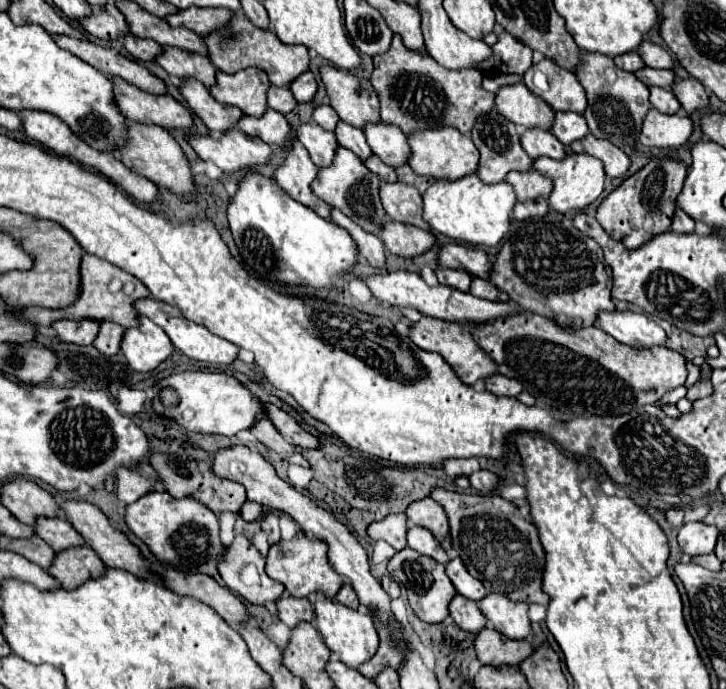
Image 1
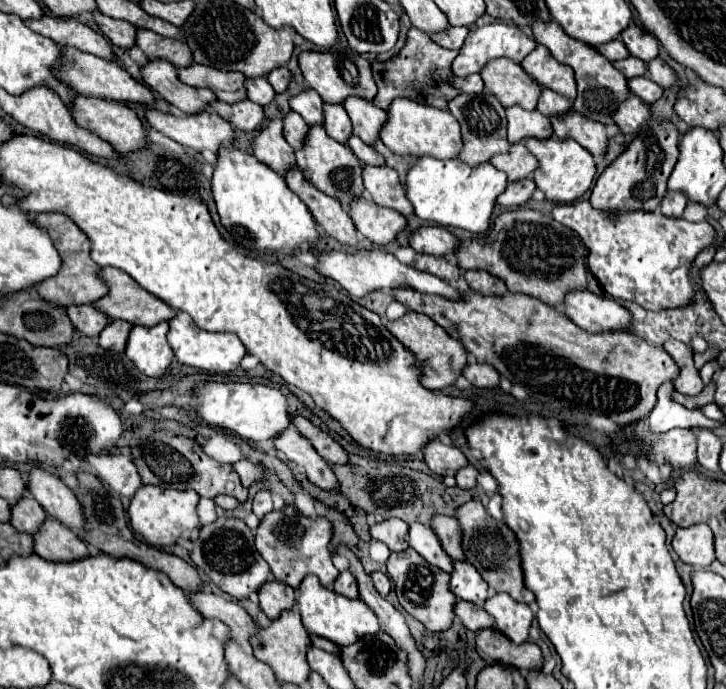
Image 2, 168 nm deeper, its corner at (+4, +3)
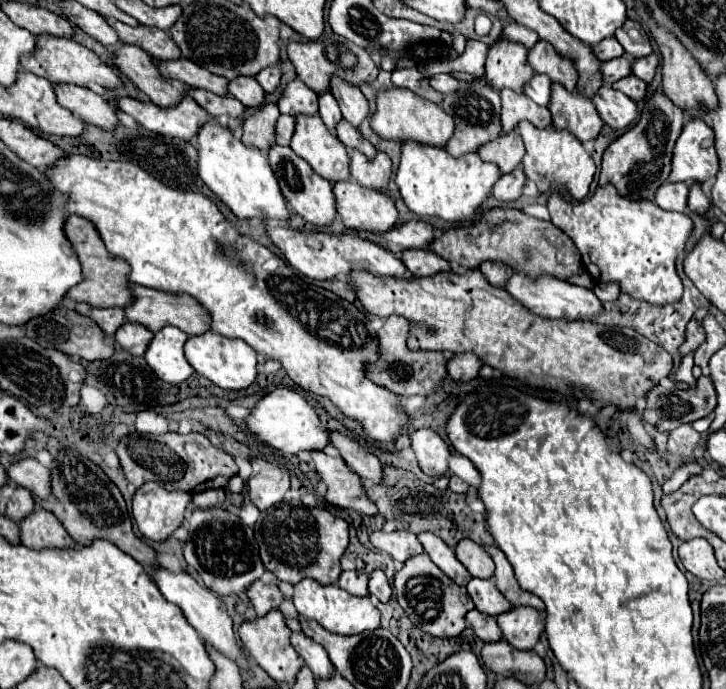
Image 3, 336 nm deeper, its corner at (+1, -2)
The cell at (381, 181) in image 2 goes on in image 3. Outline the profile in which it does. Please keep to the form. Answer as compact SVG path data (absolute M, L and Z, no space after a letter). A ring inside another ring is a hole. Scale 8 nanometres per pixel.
M353 149L349 173L351 179L359 185L379 191L381 187L387 187L387 181L391 177L391 159L383 151L377 151L373 159L367 159L361 151Z

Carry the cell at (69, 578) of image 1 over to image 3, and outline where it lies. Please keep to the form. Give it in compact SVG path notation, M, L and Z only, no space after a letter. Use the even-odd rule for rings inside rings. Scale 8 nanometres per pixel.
M35 509L29 517L25 517L21 523L21 545L31 549L43 549L43 547L75 547L75 541L69 537L61 521L47 509Z

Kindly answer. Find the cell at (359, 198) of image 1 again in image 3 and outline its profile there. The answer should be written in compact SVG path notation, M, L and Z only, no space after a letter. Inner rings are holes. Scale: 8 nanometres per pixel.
M319 115L295 117L295 133L289 145L329 183L351 179L347 149L337 141L337 135L323 125Z

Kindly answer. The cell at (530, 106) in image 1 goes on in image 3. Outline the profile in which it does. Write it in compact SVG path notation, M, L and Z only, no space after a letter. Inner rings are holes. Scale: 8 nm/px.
M501 37L491 45L489 59L485 63L485 79L495 89L513 89L523 93L523 85L533 77L533 69L527 63L525 45L515 45L513 41L501 41Z

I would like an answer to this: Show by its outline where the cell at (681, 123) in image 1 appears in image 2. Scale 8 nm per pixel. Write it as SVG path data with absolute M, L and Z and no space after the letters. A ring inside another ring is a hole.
M632 94L630 98L626 98L626 100L620 104L618 112L614 114L616 124L620 126L620 130L622 130L624 134L638 134L640 128L650 122L650 118L652 118L650 106L646 106L646 104L644 104L638 96L634 96L634 94Z

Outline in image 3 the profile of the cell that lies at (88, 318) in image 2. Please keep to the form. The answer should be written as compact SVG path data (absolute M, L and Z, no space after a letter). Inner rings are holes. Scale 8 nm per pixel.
M77 303L75 305L75 311L81 313L81 315L91 317L93 321L97 321L99 327L109 337L113 337L115 331L125 323L125 311L123 309L117 309L117 307L113 307L113 309L95 309L95 307L87 305L87 303Z

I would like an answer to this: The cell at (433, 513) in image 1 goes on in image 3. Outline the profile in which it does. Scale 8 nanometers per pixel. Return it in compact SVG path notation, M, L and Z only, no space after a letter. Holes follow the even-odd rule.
M463 539L457 549L455 549L455 555L457 559L467 567L467 571L473 575L473 577L479 577L479 579L491 579L493 577L493 559L489 557L489 553L477 545L475 541L471 539Z

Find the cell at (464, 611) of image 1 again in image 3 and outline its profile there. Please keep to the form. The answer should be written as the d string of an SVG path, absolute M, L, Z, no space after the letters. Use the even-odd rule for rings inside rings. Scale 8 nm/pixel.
M473 609L467 613L467 623L473 627L475 635L481 637L485 643L495 643L495 641L503 639L501 629L499 629L495 617L491 617L491 615L485 615L485 613Z

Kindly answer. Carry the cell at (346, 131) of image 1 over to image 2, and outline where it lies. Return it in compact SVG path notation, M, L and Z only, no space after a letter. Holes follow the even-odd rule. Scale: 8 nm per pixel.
M324 104L324 128L330 138L346 144L348 136L352 134L350 118L340 104Z

